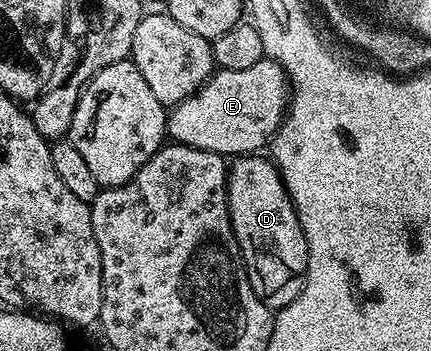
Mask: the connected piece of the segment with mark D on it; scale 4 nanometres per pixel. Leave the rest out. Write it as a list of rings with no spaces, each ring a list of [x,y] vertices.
[[[248,154],[238,157],[230,165],[227,174],[227,209],[239,253],[243,256],[244,266],[247,267],[247,277],[257,298],[261,298],[266,308],[284,308],[297,298],[297,294],[301,294],[303,284],[307,280],[307,243],[281,174],[266,155]]]

